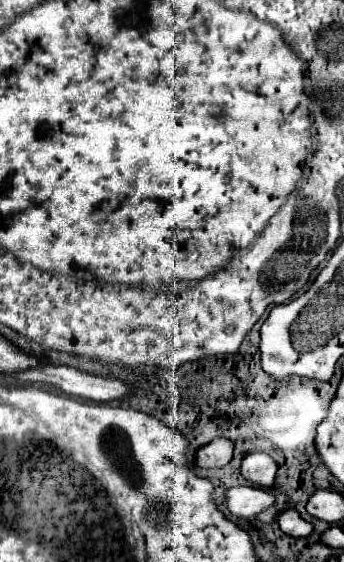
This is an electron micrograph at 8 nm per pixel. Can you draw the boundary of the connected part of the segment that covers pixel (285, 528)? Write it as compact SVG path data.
M294 508L284 510L284 512L278 512L278 514L276 514L276 522L278 522L278 526L280 526L280 530L282 530L284 534L294 536L294 538L298 538L298 536L308 536L308 534L312 532L312 526L310 526L306 520L302 520L300 514L298 514Z

